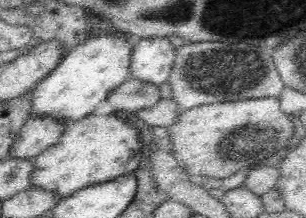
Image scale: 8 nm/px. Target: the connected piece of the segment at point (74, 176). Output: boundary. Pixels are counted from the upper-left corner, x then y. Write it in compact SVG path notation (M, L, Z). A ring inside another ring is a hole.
M91 114L78 122L66 124L59 142L31 159L31 187L62 199L92 185L109 183L134 172L140 156L141 143L135 129L114 114Z

